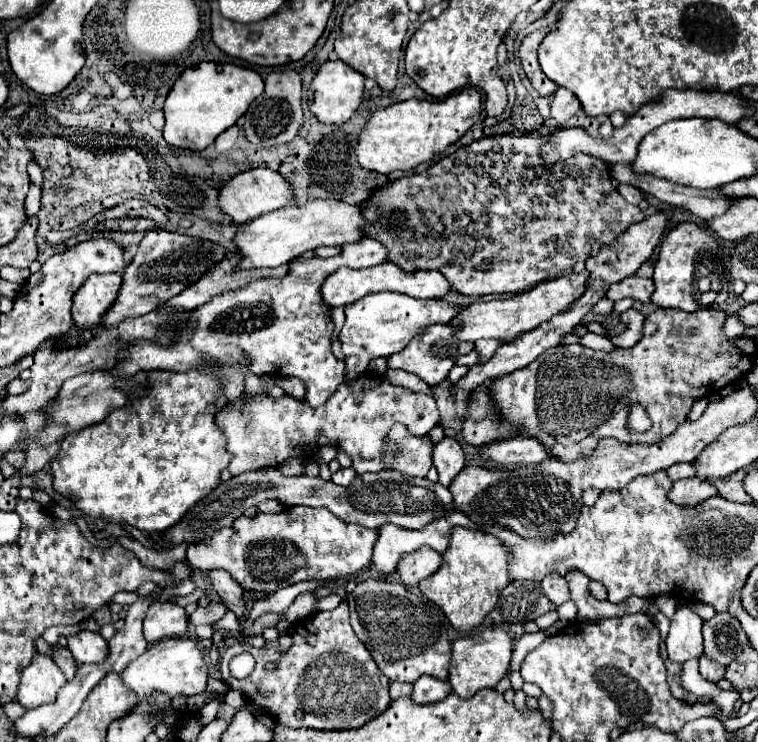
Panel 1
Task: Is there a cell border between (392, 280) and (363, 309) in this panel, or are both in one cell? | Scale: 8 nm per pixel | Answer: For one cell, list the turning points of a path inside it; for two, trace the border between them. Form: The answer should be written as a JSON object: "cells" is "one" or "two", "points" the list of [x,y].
{"cells":"two","points":[[345,306],[355,303],[355,301],[358,301],[365,295],[378,292],[395,292],[409,295],[409,297],[414,297],[415,299],[427,299]]}

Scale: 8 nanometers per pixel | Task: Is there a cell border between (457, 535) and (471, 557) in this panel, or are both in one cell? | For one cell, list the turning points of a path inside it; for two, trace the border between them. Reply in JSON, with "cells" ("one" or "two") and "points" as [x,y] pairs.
{"cells":"one","points":[[463,545]]}

